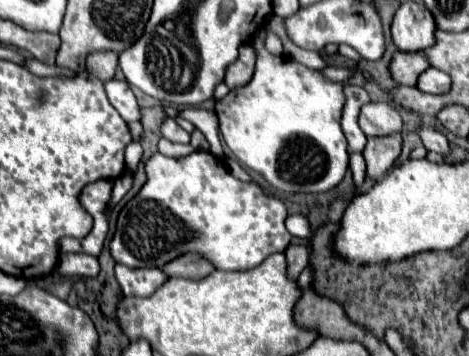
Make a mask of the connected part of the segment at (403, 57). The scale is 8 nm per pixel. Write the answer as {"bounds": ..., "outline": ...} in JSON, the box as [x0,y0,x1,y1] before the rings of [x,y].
{"bounds":[390,52,428,86],"outline":[[[394,52],[390,62],[390,76],[396,84],[416,86],[418,76],[428,68],[428,60],[422,52]]]}

